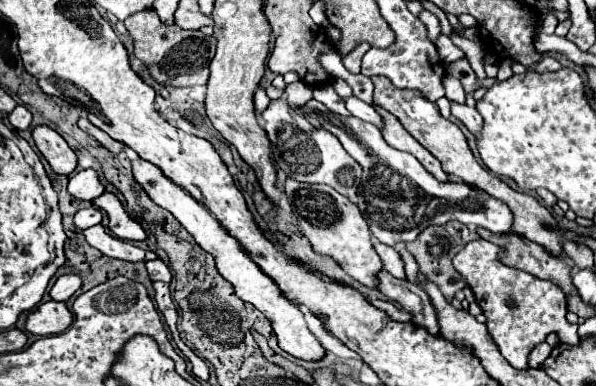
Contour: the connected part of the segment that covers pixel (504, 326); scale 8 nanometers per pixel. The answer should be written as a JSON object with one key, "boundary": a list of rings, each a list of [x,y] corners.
{"boundary":[[[486,239],[470,241],[454,257],[454,267],[470,283],[476,301],[486,315],[488,331],[512,367],[526,369],[530,351],[534,345],[542,343],[550,331],[556,331],[564,343],[578,343],[578,325],[566,319],[568,307],[561,288],[550,281],[536,279],[526,271],[504,265],[498,259],[498,247],[494,247],[494,243]]]}

